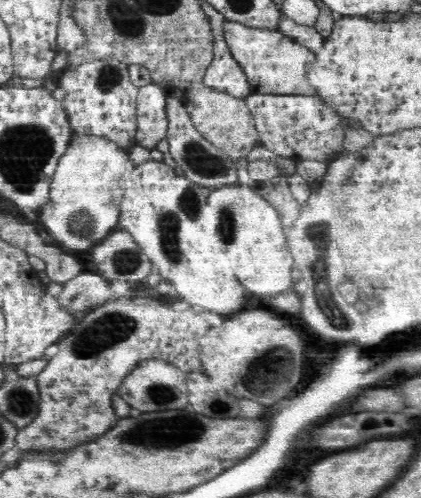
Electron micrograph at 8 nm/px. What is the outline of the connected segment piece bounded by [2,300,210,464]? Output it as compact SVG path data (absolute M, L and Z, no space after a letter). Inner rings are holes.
M116 300L116 302L102 304L102 306L94 308L94 310L80 317L79 320L80 322L76 322L76 324L72 327L72 330L69 331L57 343L58 353L47 362L47 365L42 369L40 374L35 375L36 383L38 383L38 392L41 398L38 414L35 416L35 419L30 424L28 424L28 426L26 426L26 428L20 429L18 431L18 434L15 438L16 444L14 448L8 452L5 452L4 456L2 456L2 460L6 460L4 464L8 464L8 460L16 460L16 452L18 449L29 449L34 446L36 446L36 448L71 449L80 443L85 443L87 440L92 440L93 436L100 436L100 434L105 433L108 429L112 428L112 425L115 424L116 420L118 420L118 416L116 416L112 407L112 396L116 394L117 388L132 372L132 369L135 369L140 361L156 359L168 361L168 363L176 365L176 367L186 374L196 370L201 365L201 360L199 359L199 340L210 328L210 324L206 322L204 315L200 314L198 309L189 308L184 311L176 311L176 309L171 309L168 304L162 304L162 302L158 303L154 301L152 303L139 304L136 301L122 302L122 300Z

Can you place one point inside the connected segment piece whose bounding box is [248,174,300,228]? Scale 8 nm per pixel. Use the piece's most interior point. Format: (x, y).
(275, 190)

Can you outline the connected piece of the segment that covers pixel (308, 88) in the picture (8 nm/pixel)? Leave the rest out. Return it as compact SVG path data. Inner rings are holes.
M227 20L224 22L224 41L228 43L232 57L243 68L255 94L316 95L316 87L306 76L308 68L316 64L313 51L296 44L289 36L269 28L248 28L243 24Z

